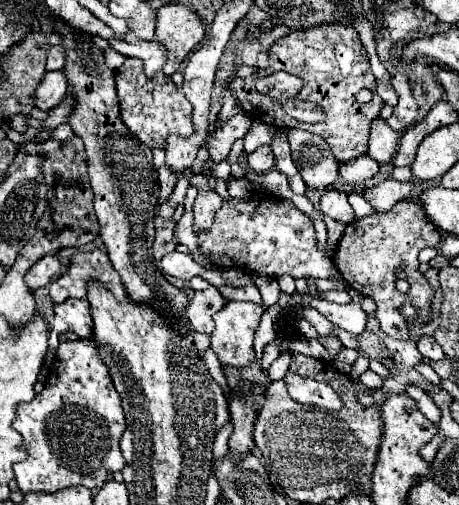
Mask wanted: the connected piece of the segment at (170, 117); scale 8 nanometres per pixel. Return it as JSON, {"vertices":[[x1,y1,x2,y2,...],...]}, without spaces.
{"vertices":[[128,57,124,61,124,65,114,71,114,79,116,79,116,93,118,93,118,99,120,99,122,123,146,147,150,147,150,149,162,147,164,149,168,135,190,137,194,133,192,105,184,97,182,89,172,83,170,77,166,77,164,73,158,73,158,77,148,79,144,69,142,69,142,61]]}

